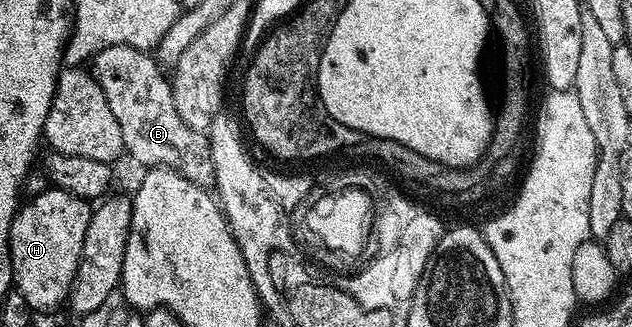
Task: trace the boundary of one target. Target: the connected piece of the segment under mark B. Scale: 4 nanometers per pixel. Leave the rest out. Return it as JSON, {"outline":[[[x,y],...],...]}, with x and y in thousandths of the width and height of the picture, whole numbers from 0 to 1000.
{"outline":[[[179,135],[161,150],[147,174],[146,226],[155,242],[158,275],[165,275],[165,300],[171,300],[171,324],[184,373],[190,373],[190,410],[196,410],[196,456],[218,502],[231,502],[237,514],[269,514],[291,544],[321,569],[339,560],[339,511],[332,468],[332,428],[324,401],[297,385],[285,361],[275,309],[275,275],[267,242],[263,245],[259,211],[237,159],[225,159],[201,135]]]}

